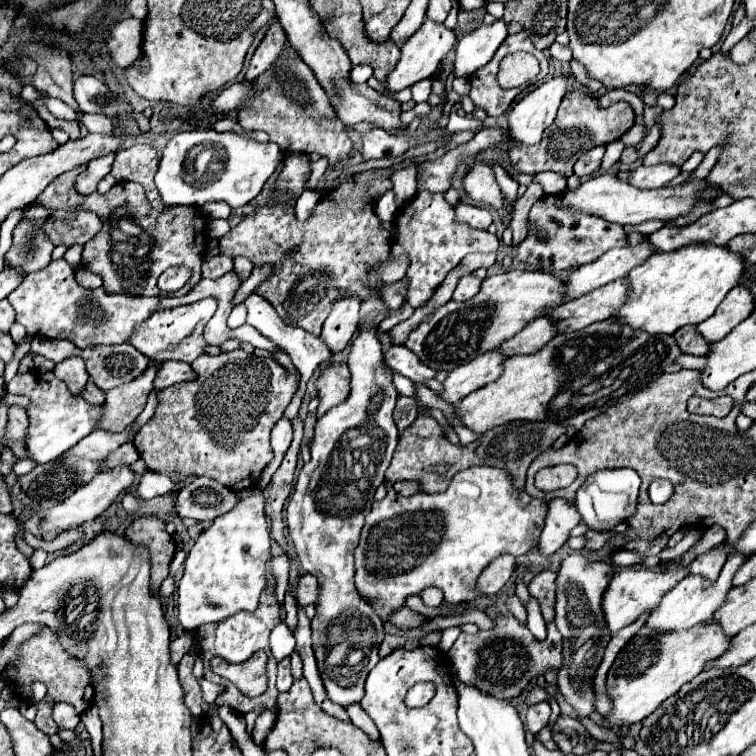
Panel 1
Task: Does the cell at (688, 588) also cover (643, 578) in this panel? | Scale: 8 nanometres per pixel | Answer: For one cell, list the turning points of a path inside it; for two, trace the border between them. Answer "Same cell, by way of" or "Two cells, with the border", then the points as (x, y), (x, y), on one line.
Two cells, with the border (655, 609), (659, 608), (663, 597), (666, 597), (666, 594), (671, 589), (674, 589), (675, 585), (679, 584), (679, 581), (682, 581), (690, 574)

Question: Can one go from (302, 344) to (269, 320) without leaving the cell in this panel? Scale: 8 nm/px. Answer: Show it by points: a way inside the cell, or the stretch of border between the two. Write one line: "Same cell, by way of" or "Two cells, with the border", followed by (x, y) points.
Same cell, by way of (284, 336)

